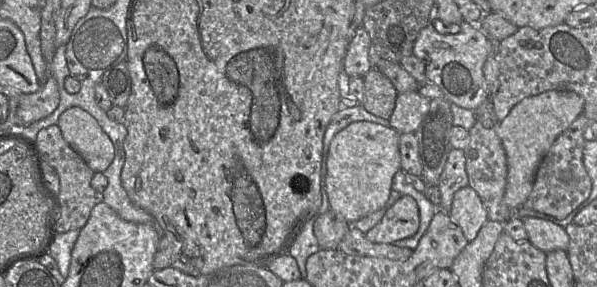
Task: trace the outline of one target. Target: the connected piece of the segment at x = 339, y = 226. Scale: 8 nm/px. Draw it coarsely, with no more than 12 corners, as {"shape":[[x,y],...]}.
{"shape":[[331,209],[317,215],[321,249],[336,250],[350,224]]}

